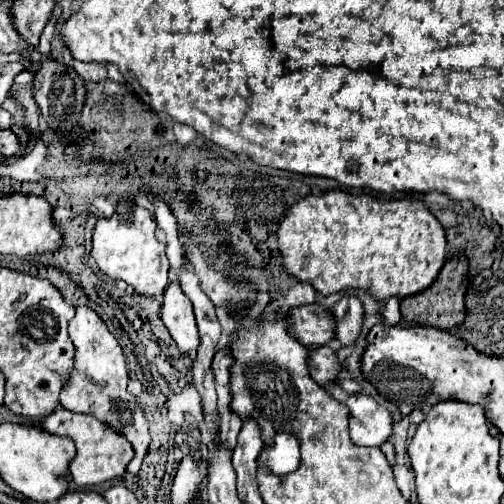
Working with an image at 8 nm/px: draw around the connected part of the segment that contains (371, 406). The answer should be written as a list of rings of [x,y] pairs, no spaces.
[[[354,393],[348,395],[344,405],[348,407],[352,443],[380,447],[392,435],[392,417],[388,409],[378,405],[372,397]]]

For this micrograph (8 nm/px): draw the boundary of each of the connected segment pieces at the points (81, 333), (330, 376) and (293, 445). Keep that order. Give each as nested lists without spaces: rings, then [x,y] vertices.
[[[84,305],[76,307],[76,315],[68,323],[68,333],[76,347],[76,355],[74,355],[74,369],[70,373],[68,385],[64,385],[64,389],[60,391],[60,405],[74,413],[90,413],[98,421],[122,433],[136,451],[126,471],[138,475],[142,459],[148,453],[150,433],[142,409],[138,407],[134,395],[128,391],[128,371],[126,371],[126,359],[122,355],[122,347],[118,345],[116,337],[108,331],[100,315]]]
[[[328,345],[312,349],[308,359],[310,359],[310,365],[308,365],[310,377],[320,385],[332,385],[338,379],[338,371],[342,369],[342,365],[336,359],[336,353]]]
[[[276,433],[270,445],[264,445],[258,457],[258,465],[270,469],[272,475],[288,475],[292,469],[300,467],[300,441],[290,433]]]

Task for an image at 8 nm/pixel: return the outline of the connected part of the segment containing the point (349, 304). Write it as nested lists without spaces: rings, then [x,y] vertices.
[[[342,297],[332,307],[332,317],[336,321],[336,339],[340,341],[340,345],[348,347],[350,343],[354,343],[362,329],[364,319],[362,303],[356,297]]]

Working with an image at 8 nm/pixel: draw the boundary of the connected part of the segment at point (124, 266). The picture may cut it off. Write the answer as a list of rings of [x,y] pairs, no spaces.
[[[120,201],[110,219],[98,219],[92,239],[92,259],[112,279],[126,281],[136,295],[156,297],[168,285],[168,259],[166,245],[156,241],[156,221],[146,207],[132,207],[134,201]]]

